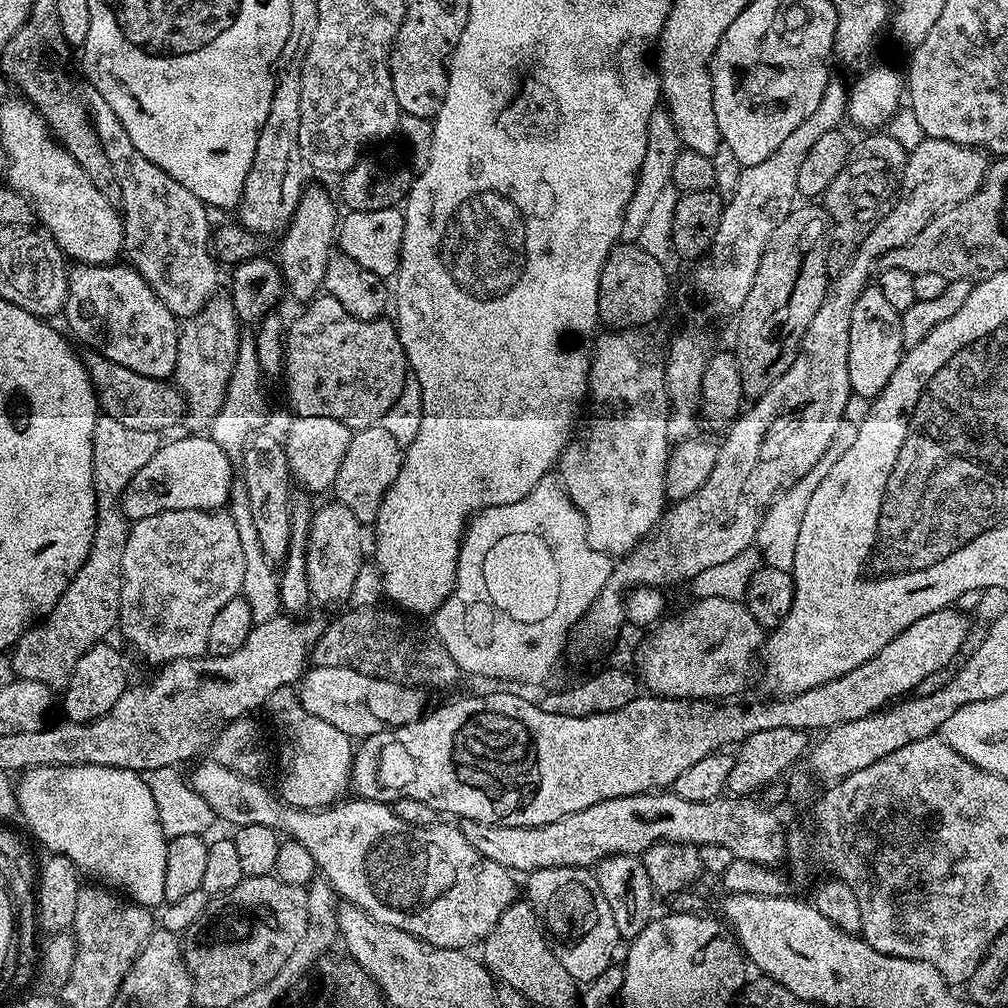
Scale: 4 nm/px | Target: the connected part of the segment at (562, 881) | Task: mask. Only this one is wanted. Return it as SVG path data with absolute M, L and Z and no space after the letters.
M543 868L537 872L527 873L528 896L527 903L531 904L536 912L536 917L540 920L540 927L544 930L544 935L548 938L548 943L552 945L552 953L562 962L566 974L574 978L581 985L591 985L602 970L613 967L612 951L616 948L616 943L621 943L622 938L618 934L618 926L614 926L614 914L610 914L610 906L606 898L602 898L600 883L596 881L595 871L587 868Z

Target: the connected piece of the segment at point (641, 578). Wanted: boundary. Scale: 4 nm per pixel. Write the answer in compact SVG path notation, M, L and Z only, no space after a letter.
M925 138L908 153L899 203L886 213L874 230L870 230L870 234L866 234L852 255L851 262L831 277L826 298L822 298L818 314L814 314L810 326L806 326L806 334L794 362L790 362L790 370L786 370L786 374L782 374L782 378L778 378L778 382L774 382L766 394L751 401L729 425L726 438L719 443L718 458L714 462L714 470L710 470L710 478L706 478L706 482L702 482L702 486L690 494L690 498L675 501L660 517L656 531L641 540L633 552L619 557L613 563L610 578L606 578L606 586L602 586L602 594L598 594L590 610L575 626L570 637L571 651L573 648L580 656L592 656L602 651L619 634L620 627L626 624L624 598L633 588L647 584L652 588L660 588L664 584L680 584L683 580L684 583L691 582L695 576L702 574L702 570L710 570L710 566L718 566L718 562L727 562L755 543L764 512L776 496L800 481L833 447L832 442L842 424L844 411L848 408L848 399L854 396L850 382L850 314L854 314L854 302L858 302L864 289L869 287L882 254L898 250L898 246L906 246L938 214L966 202L966 198L970 198L982 186L989 163L989 157L979 148L938 138Z

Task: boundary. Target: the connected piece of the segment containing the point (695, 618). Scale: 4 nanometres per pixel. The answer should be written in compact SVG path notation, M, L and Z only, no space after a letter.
M702 596L691 601L693 604L681 616L673 620L665 619L647 633L636 652L638 680L654 696L665 696L671 700L711 700L723 701L736 698L748 684L752 671L757 671L758 657L764 647L765 629L750 614L747 603L722 598L721 596Z

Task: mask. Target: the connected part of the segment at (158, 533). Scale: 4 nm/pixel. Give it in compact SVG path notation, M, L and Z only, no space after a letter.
M166 510L162 514L150 514L150 518L137 520L129 527L126 550L122 553L118 632L136 647L142 659L155 666L203 656L208 650L206 638L210 635L210 626L218 610L242 593L242 574L245 571L242 541L238 538L234 518L227 511Z

